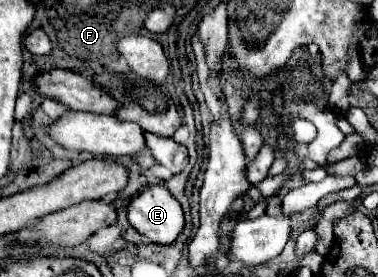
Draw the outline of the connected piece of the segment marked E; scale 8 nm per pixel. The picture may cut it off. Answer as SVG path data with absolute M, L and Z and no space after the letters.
M147 185L133 195L127 217L151 243L173 245L185 227L181 203L163 185Z

